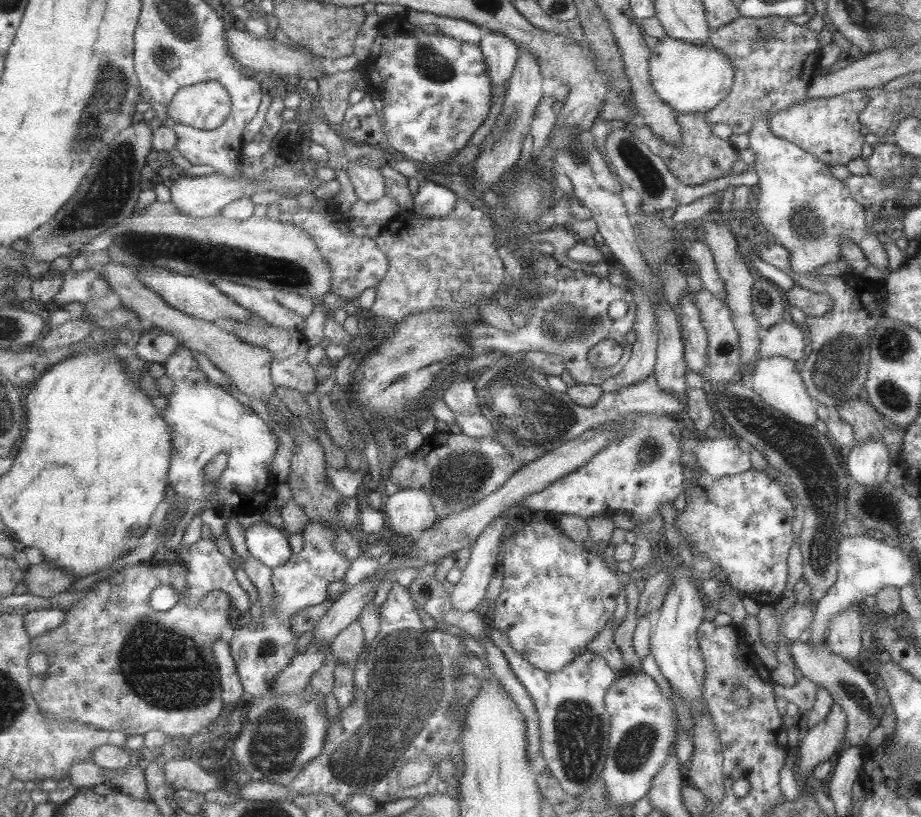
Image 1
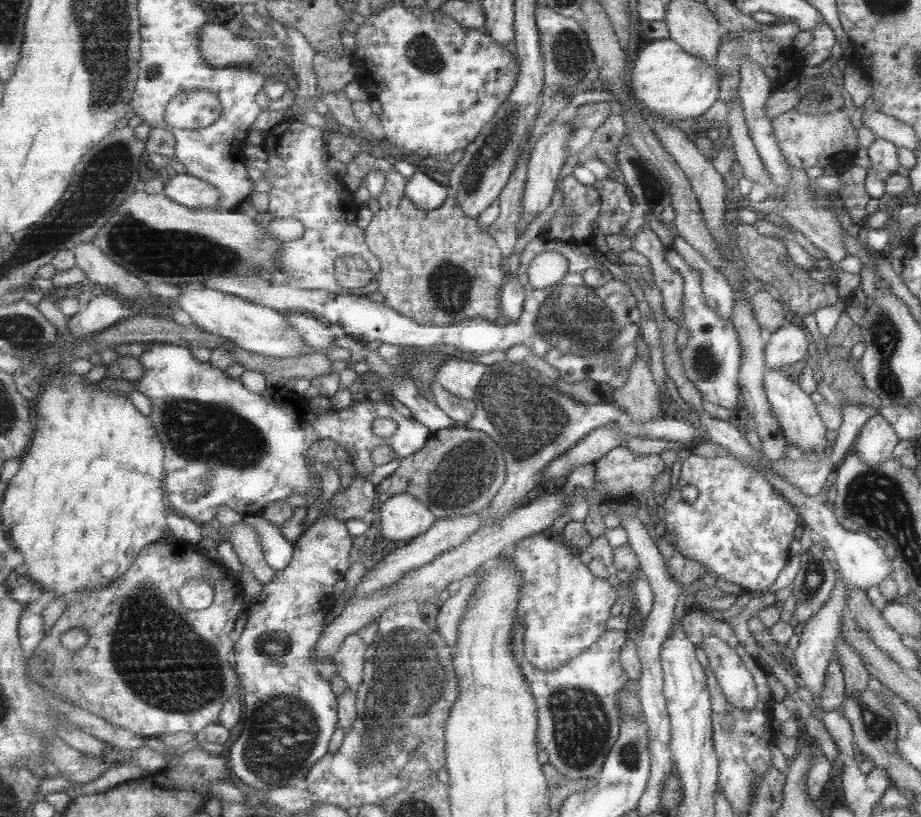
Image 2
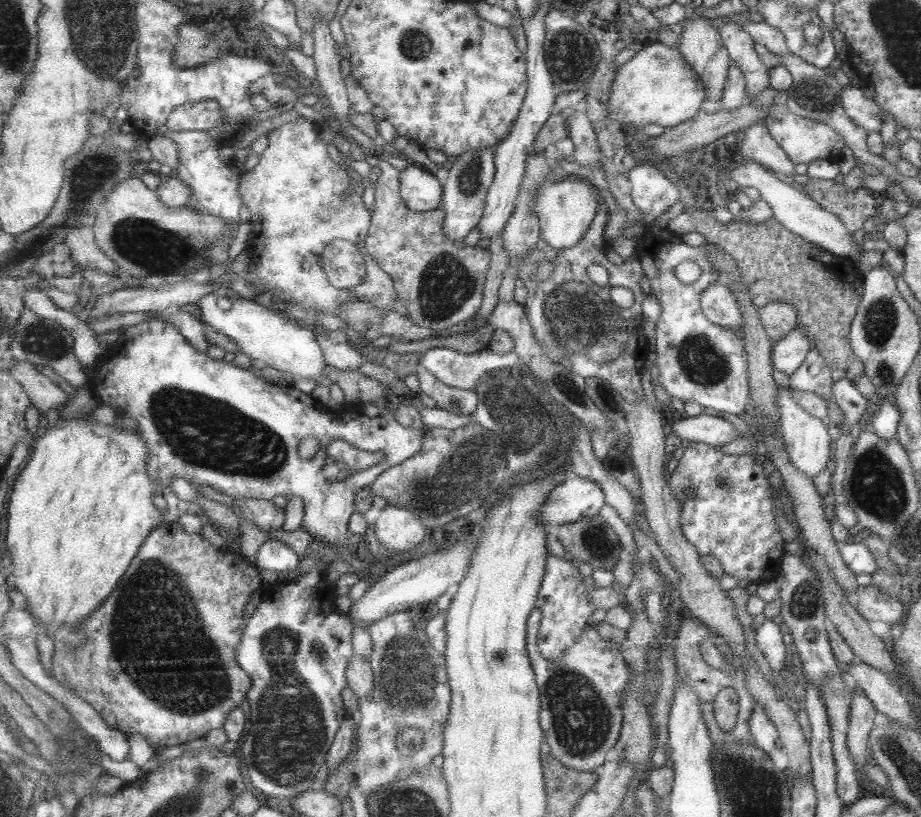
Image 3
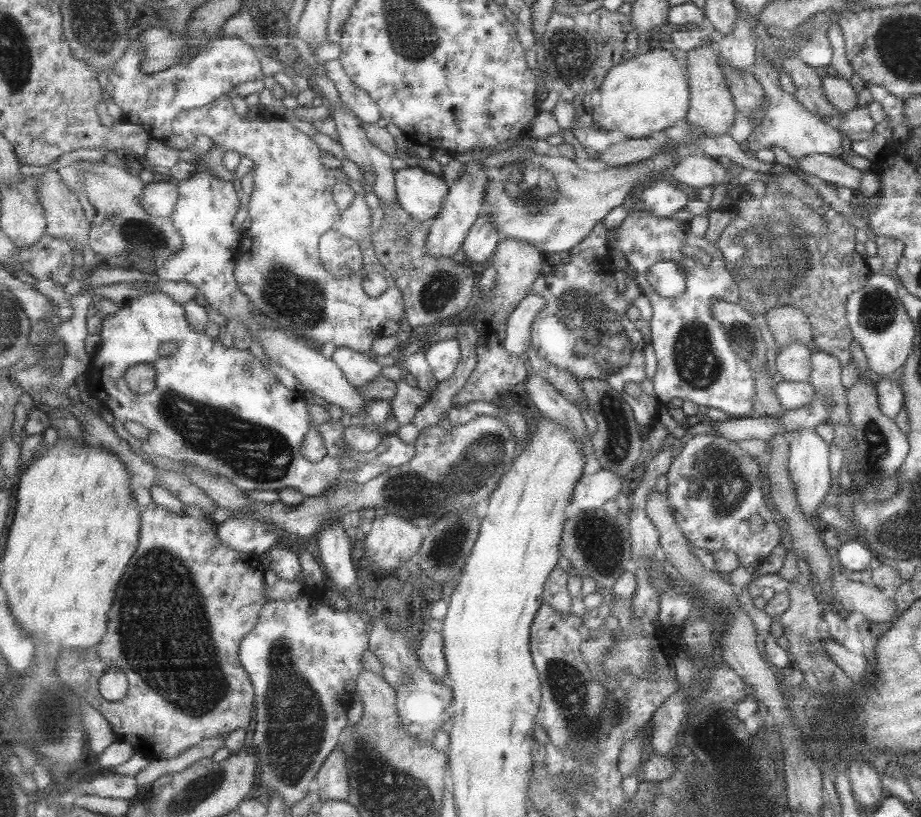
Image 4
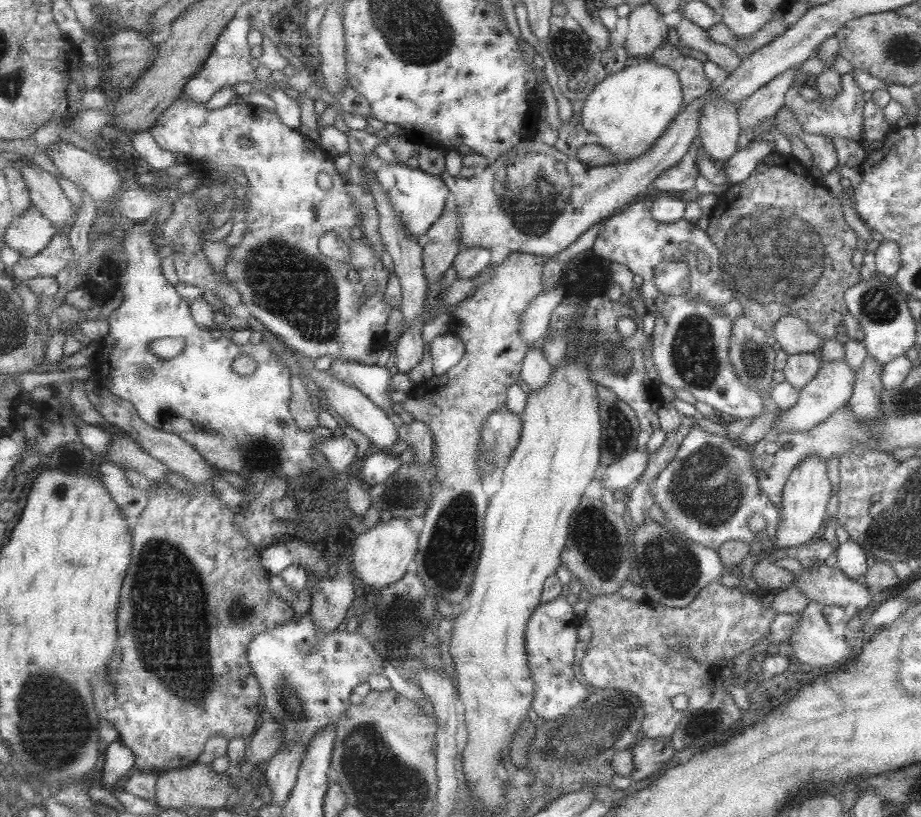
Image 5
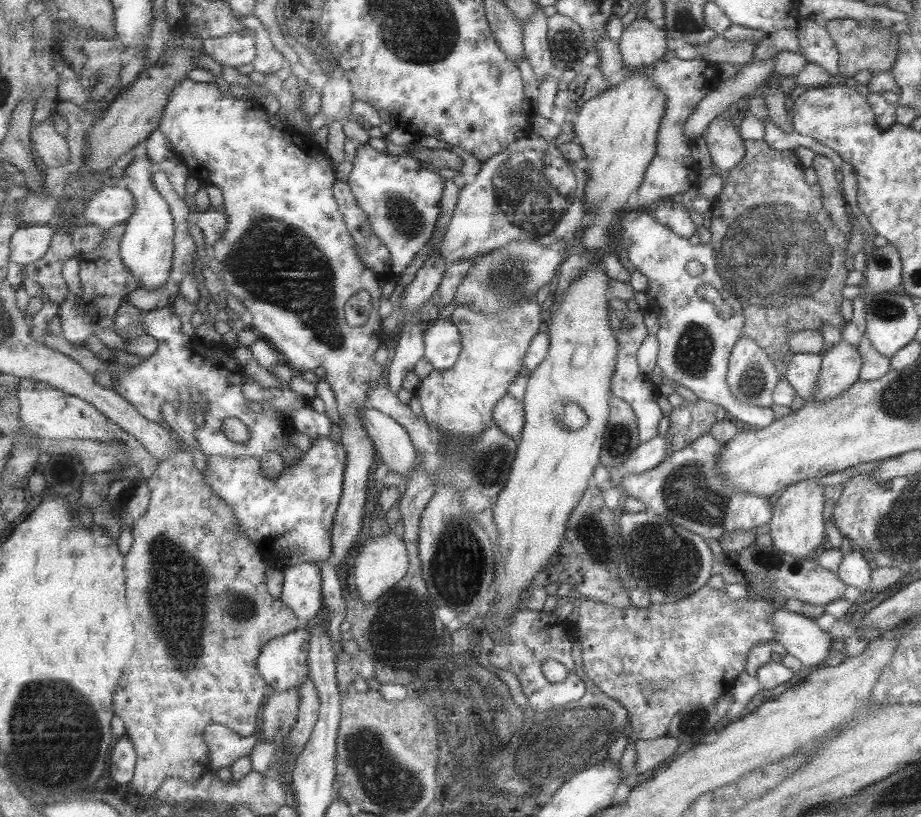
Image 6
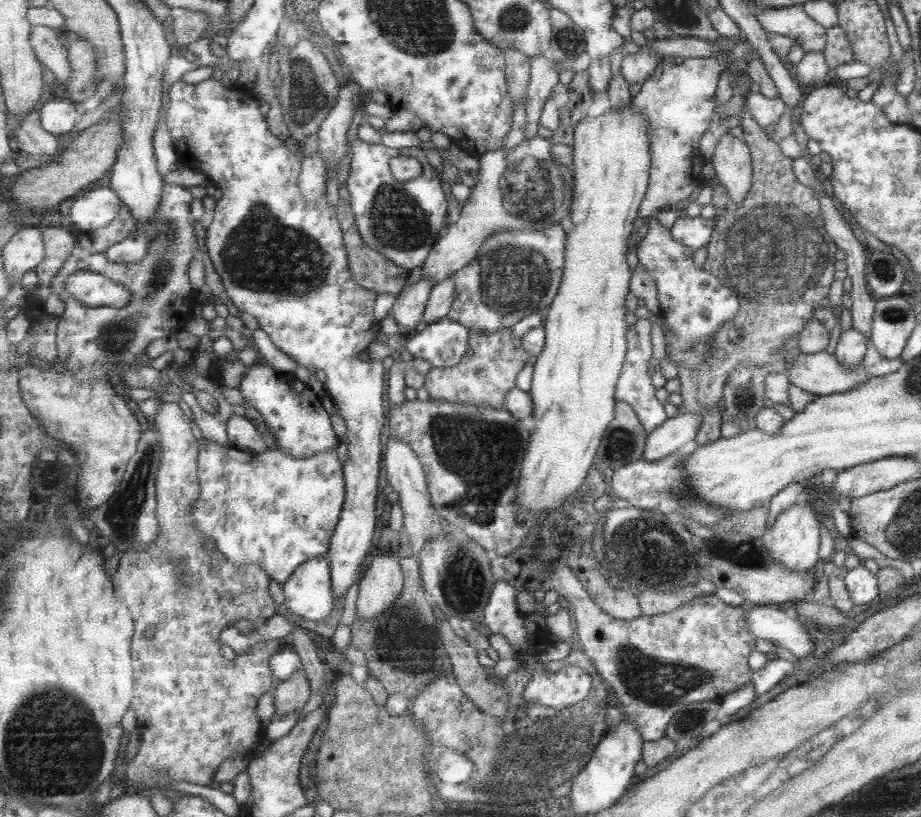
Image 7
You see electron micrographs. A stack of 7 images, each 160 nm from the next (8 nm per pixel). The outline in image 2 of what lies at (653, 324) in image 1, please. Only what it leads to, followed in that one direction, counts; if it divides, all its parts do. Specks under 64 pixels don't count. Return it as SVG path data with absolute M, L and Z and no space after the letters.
M636 356L630 365L629 381L621 389L614 390L613 402L619 404L622 410L635 424L644 424L652 418L659 418L666 407L659 398L659 388L650 363L647 359Z

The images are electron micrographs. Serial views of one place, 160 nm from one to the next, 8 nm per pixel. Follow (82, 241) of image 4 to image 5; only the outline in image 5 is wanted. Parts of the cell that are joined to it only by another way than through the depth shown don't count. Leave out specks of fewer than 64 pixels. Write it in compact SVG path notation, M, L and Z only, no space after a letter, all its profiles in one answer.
M33 162L27 163L21 171L31 193L32 206L51 219L60 232L66 232L75 221L75 208L63 194L57 177Z

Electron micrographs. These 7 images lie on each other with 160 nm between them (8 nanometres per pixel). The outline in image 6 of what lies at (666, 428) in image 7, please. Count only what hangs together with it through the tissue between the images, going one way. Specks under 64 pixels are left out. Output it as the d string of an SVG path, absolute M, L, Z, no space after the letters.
M667 434L657 435L647 442L642 442L637 449L635 449L629 461L623 463L625 474L649 472L649 470L656 468L661 462L664 462L667 459L667 455L669 455L669 452L667 452L669 448L667 447L670 446L670 444L668 442L670 442L670 440Z

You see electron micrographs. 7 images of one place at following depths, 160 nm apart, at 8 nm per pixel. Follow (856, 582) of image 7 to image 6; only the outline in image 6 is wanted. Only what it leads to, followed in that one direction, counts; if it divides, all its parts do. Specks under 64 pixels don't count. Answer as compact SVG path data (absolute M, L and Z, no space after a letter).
M853 547L852 551L842 555L836 577L846 586L853 586L862 592L861 588L870 580L872 568L868 554Z

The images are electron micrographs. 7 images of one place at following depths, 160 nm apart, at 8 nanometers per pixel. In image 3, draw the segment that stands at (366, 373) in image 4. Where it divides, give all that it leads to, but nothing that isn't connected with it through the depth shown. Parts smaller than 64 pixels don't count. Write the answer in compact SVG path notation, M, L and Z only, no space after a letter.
M329 334L317 335L318 343L321 344L322 350L326 354L326 362L329 367L337 370L355 370L361 366L366 359L361 356L362 352L355 348L352 340L343 344L333 344L329 340Z

